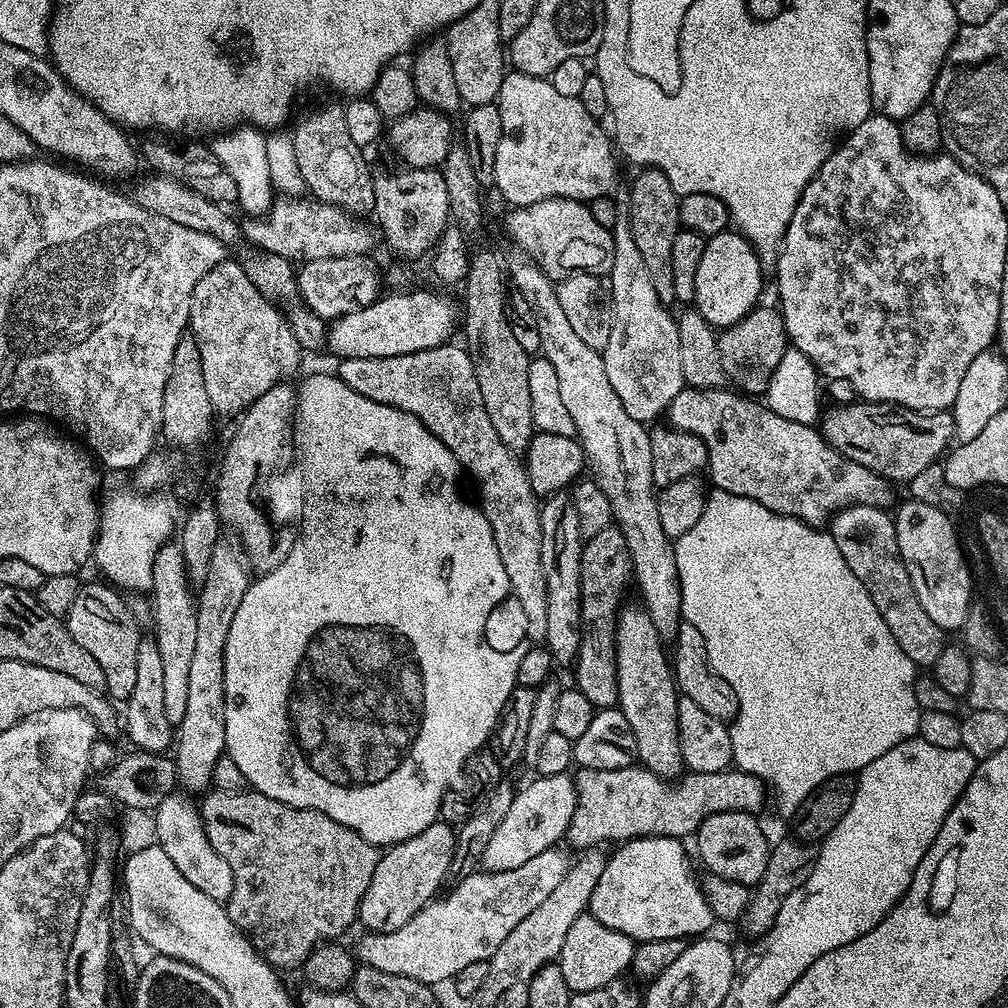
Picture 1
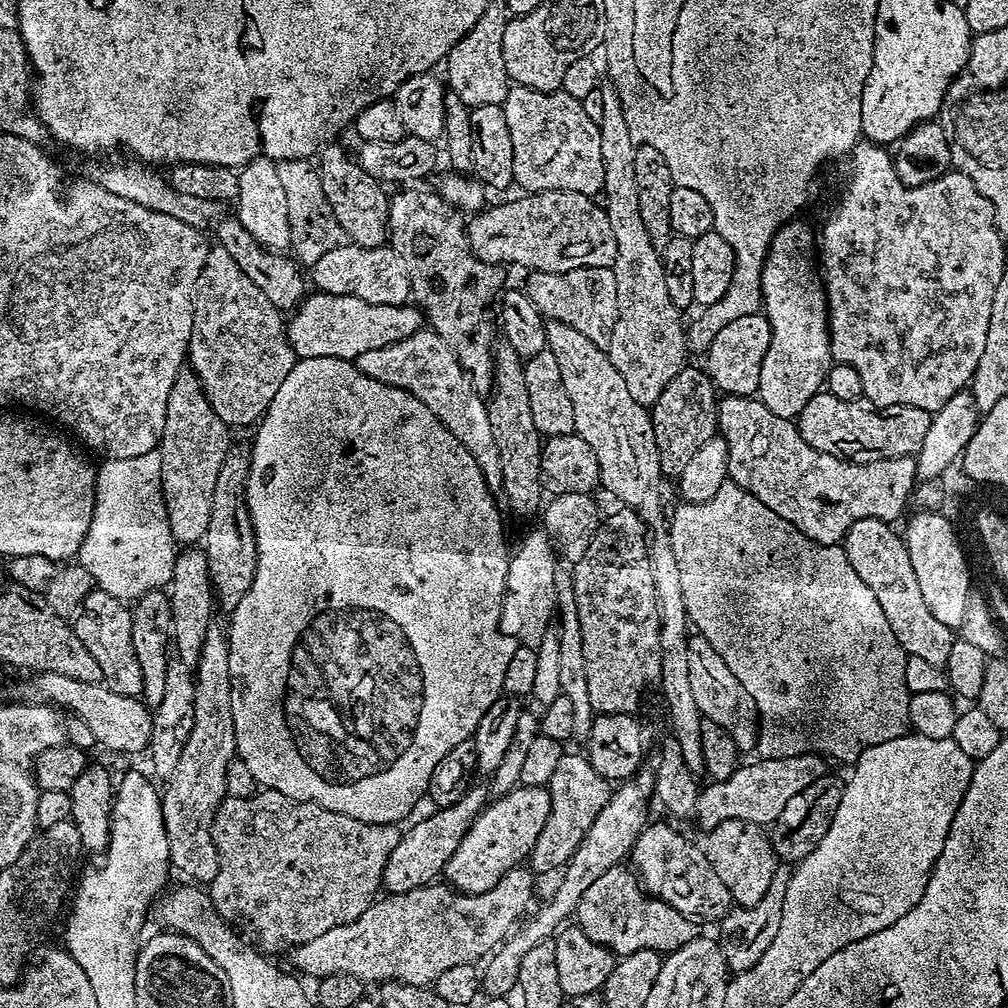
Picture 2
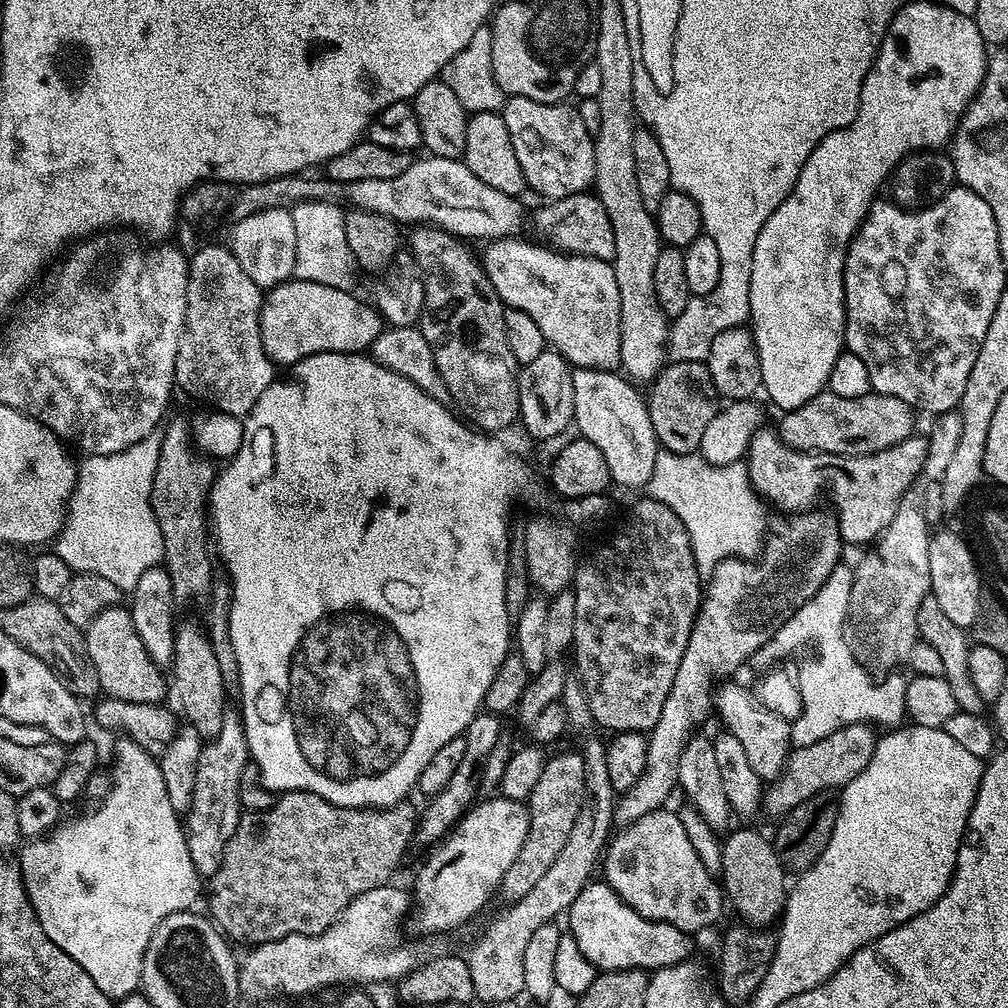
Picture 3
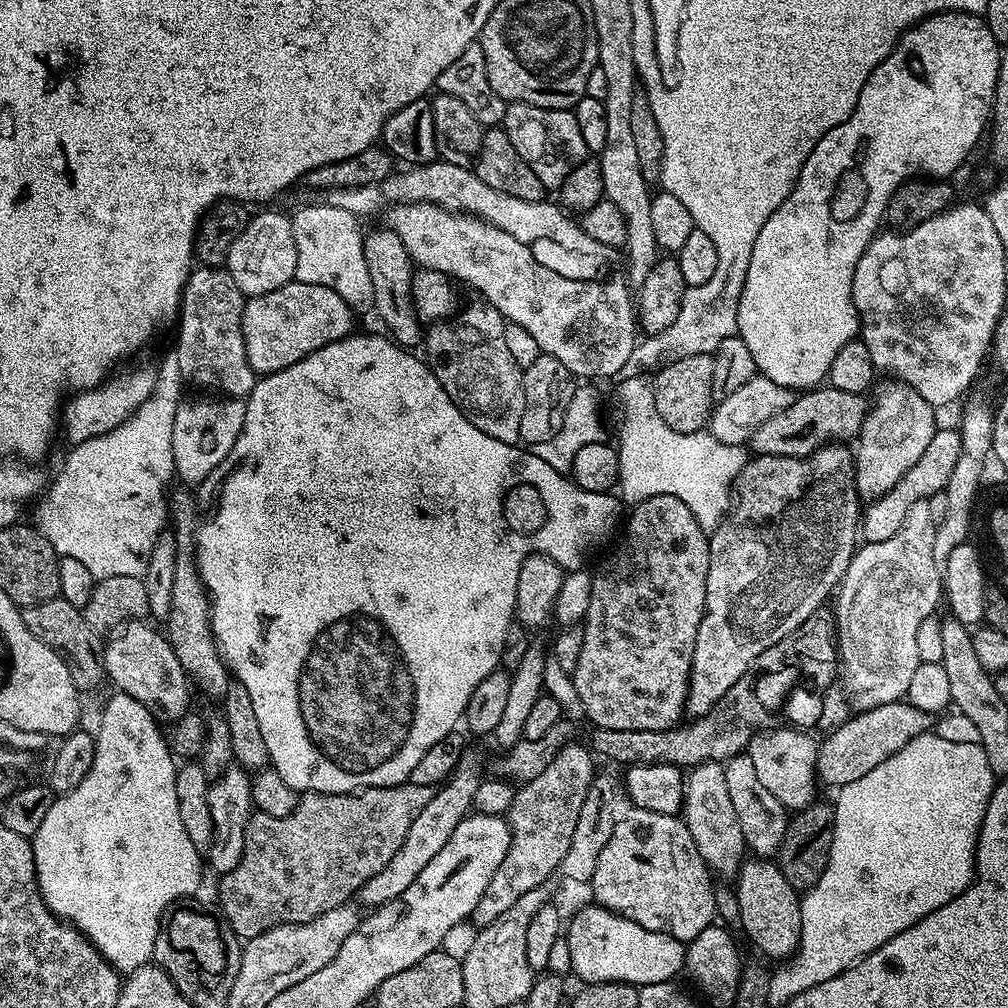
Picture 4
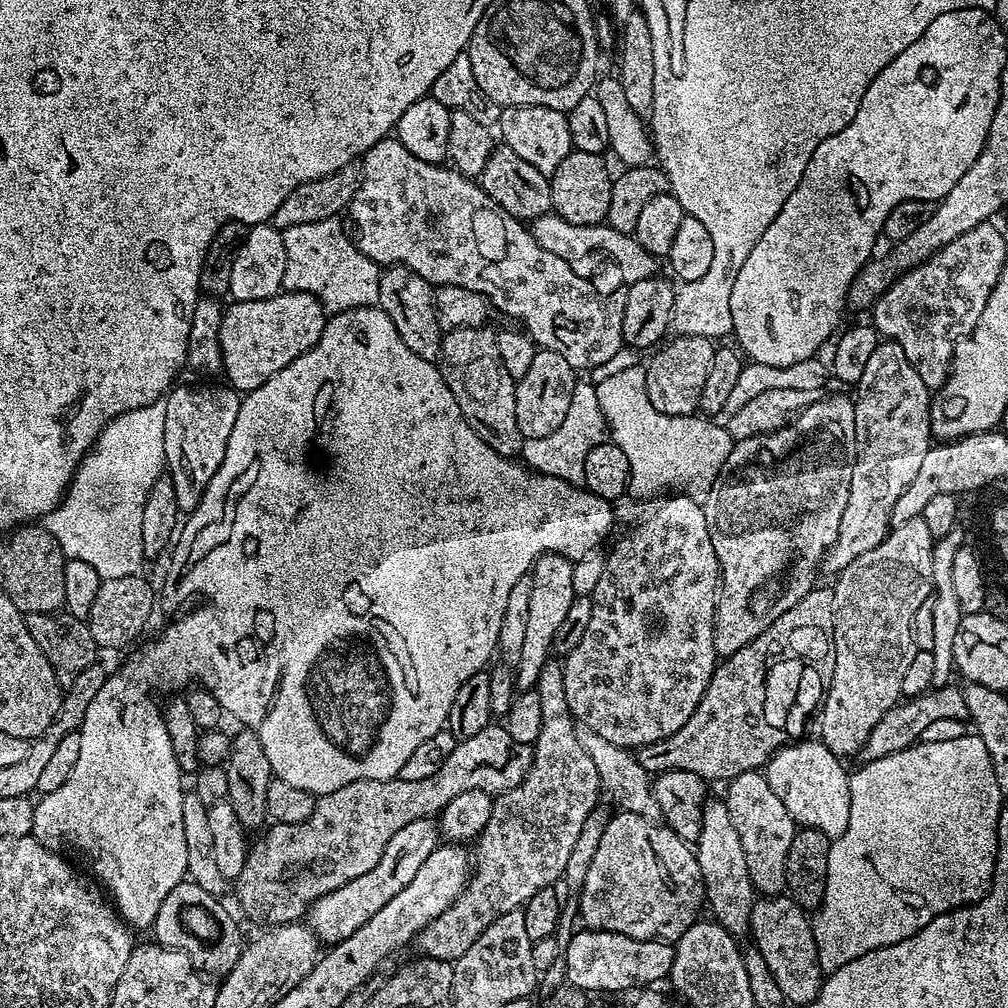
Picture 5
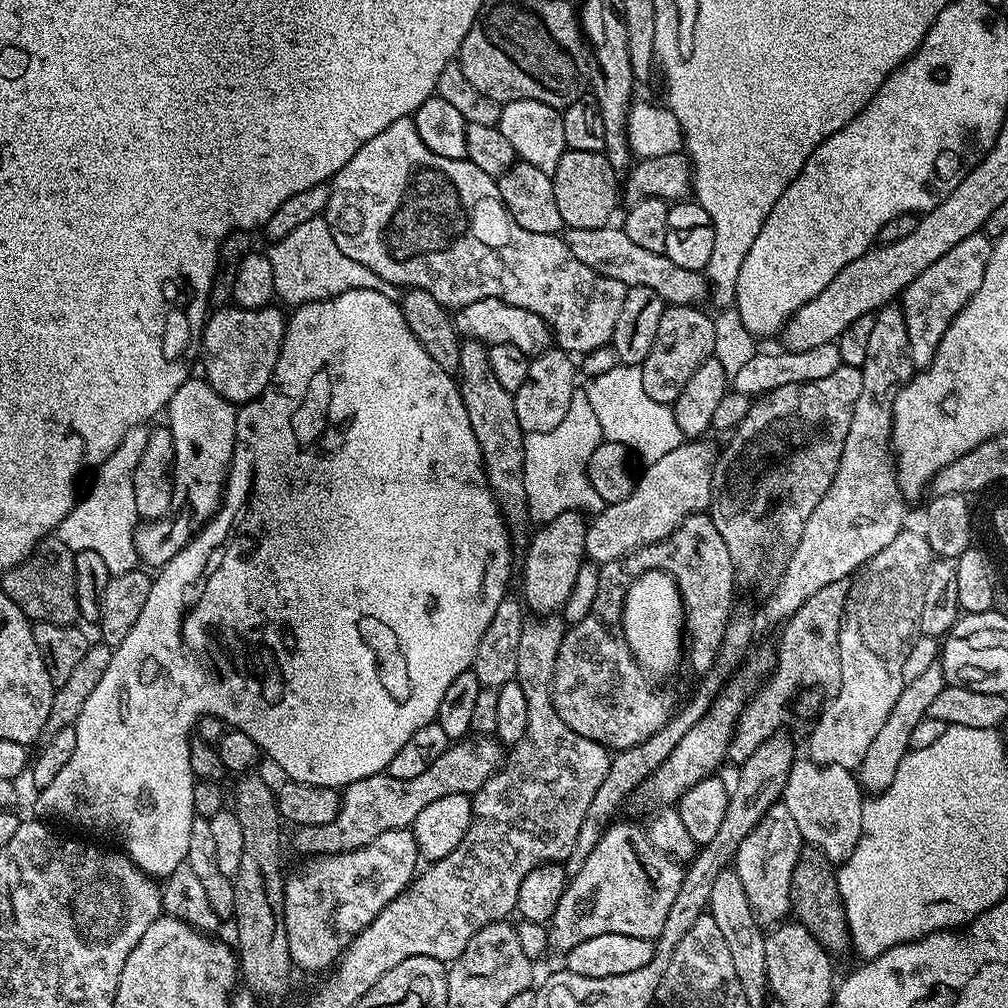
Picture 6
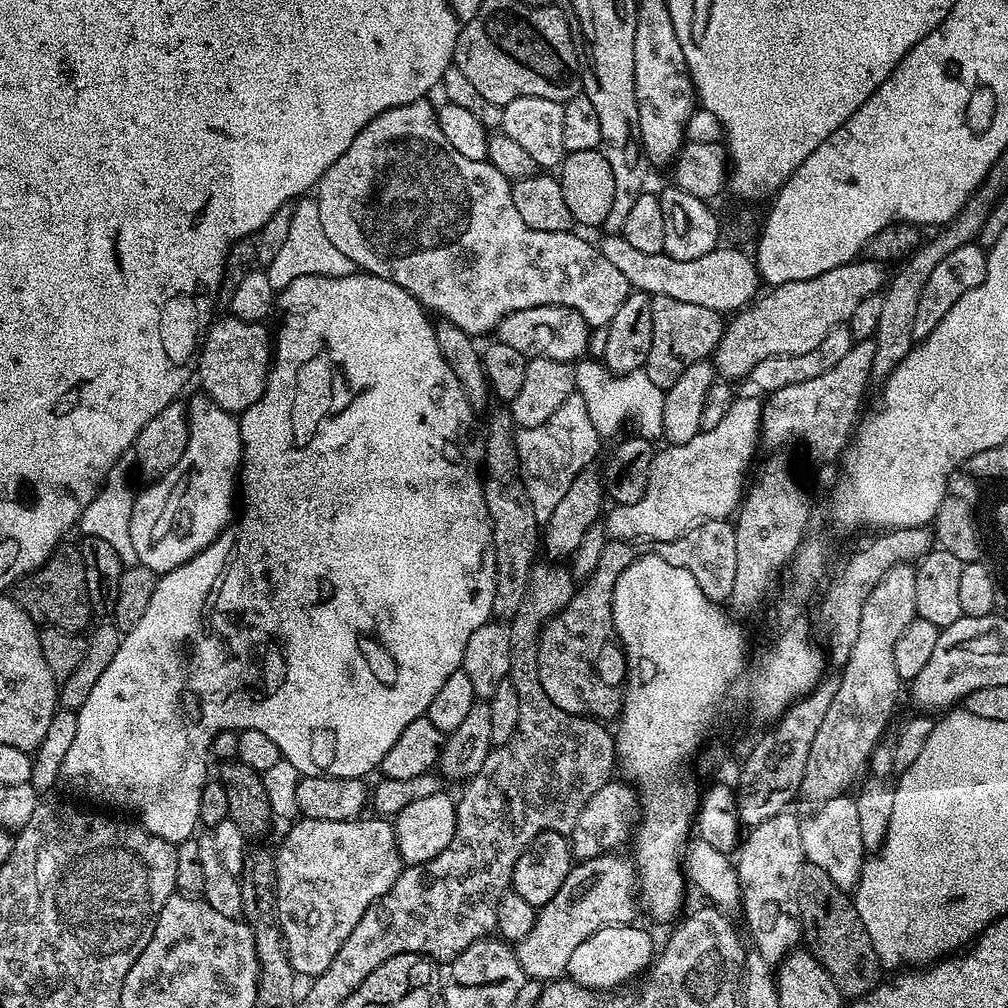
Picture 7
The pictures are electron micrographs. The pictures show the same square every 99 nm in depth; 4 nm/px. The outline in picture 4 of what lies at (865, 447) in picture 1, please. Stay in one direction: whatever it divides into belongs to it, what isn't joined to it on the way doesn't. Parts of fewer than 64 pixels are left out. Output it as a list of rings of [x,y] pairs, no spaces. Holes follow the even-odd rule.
[[[831,386],[801,391],[786,410],[766,418],[762,426],[752,431],[751,451],[758,456],[808,456],[825,444],[855,441],[870,407],[864,399],[863,395],[846,394],[846,390],[834,390]]]

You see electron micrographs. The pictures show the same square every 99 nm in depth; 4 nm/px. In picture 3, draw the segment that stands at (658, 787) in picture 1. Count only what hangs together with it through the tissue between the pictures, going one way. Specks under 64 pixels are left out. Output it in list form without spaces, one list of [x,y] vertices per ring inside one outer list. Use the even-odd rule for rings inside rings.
[[[851,724],[842,730],[834,730],[834,734],[826,734],[826,738],[818,738],[818,742],[810,746],[796,748],[784,763],[784,771],[765,787],[763,811],[775,818],[783,818],[791,808],[806,802],[806,798],[814,794],[844,789],[855,776],[866,770],[874,754],[878,736],[872,732],[875,732],[873,725]],[[579,751],[576,752],[564,752],[561,756],[556,756],[545,763],[542,770],[542,778],[538,778],[537,784],[534,786],[534,790],[528,795],[528,833],[526,834],[526,842],[522,846],[522,850],[518,850],[518,858],[514,858],[514,863],[510,865],[510,870],[506,870],[506,874],[502,878],[498,892],[502,897],[505,896],[505,901],[511,902],[513,900],[520,900],[534,885],[542,878],[542,874],[546,874],[546,870],[550,870],[550,866],[554,866],[554,858],[558,858],[558,854],[562,854],[562,846],[566,846],[566,838],[570,838],[570,830],[574,826],[574,818],[578,818],[578,810],[582,810],[582,802],[584,801],[584,758]]]

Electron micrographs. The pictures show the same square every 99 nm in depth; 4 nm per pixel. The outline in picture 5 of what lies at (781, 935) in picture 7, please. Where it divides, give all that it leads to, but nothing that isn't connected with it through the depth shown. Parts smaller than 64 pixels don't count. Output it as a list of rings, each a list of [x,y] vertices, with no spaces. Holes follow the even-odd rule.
[[[753,770],[738,774],[727,781],[728,793],[722,796],[724,805],[730,810],[730,818],[742,838],[742,846],[746,850],[746,862],[749,868],[783,869],[784,859],[790,850],[790,842],[794,842],[794,834],[798,827],[796,819],[782,806],[782,798],[770,790],[770,782],[763,771]]]

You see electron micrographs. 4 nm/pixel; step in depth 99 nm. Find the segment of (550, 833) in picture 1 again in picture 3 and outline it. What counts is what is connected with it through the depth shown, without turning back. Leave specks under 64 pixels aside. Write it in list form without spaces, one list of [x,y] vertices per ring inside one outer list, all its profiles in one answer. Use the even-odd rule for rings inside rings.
[[[499,794],[481,799],[472,805],[450,835],[439,846],[433,847],[428,861],[420,868],[416,876],[416,896],[414,892],[414,916],[416,912],[416,928],[420,932],[446,932],[467,922],[476,916],[488,904],[488,899],[497,895],[502,878],[514,858],[518,858],[518,850],[526,842],[528,833],[528,806],[518,800],[508,800]]]

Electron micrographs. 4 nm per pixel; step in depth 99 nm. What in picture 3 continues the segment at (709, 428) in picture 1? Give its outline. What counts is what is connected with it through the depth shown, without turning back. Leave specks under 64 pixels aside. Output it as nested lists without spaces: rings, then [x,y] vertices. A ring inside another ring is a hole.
[[[762,426],[752,435],[752,441],[748,443],[746,463],[748,466],[748,481],[756,495],[763,498],[769,505],[777,504],[785,508],[785,513],[800,514],[808,508],[824,491],[832,499],[836,507],[834,519],[840,528],[840,539],[845,545],[868,544],[879,540],[880,535],[894,522],[894,514],[898,514],[898,506],[902,498],[909,495],[908,487],[915,485],[923,470],[923,464],[927,458],[928,441],[923,435],[913,434],[907,440],[898,442],[881,452],[875,452],[869,456],[832,456],[829,452],[799,452],[782,442],[779,431],[775,427]]]

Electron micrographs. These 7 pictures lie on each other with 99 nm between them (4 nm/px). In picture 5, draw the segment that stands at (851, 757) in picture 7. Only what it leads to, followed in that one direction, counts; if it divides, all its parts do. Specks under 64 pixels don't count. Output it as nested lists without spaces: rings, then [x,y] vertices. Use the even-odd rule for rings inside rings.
[[[923,518],[919,520],[911,520],[910,522],[906,522],[902,526],[898,526],[897,528],[892,528],[888,533],[888,537],[878,546],[874,546],[874,550],[866,550],[866,554],[862,554],[858,558],[854,558],[854,562],[850,562],[849,564],[843,565],[839,569],[840,577],[836,580],[836,589],[832,592],[832,601],[830,601],[831,607],[834,609],[832,613],[832,617],[834,618],[834,626],[832,627],[832,633],[834,634],[834,646],[836,647],[836,657],[834,658],[834,678],[830,682],[830,686],[826,689],[826,695],[828,696],[824,700],[824,709],[820,712],[820,733],[818,733],[819,739],[827,748],[829,748],[832,753],[841,758],[849,758],[848,756],[854,756],[856,753],[859,753],[860,747],[866,742],[866,738],[870,738],[870,730],[874,730],[874,726],[878,726],[878,722],[882,718],[882,714],[886,714],[886,710],[890,710],[896,703],[901,699],[902,696],[902,678],[906,675],[906,669],[909,668],[910,662],[914,662],[914,658],[916,657],[916,653],[918,651],[918,640],[914,635],[914,628],[912,632],[912,623],[916,620],[916,615],[920,612],[920,607],[927,605],[929,603],[930,597],[933,595],[934,589],[932,586],[932,545],[934,543],[934,537],[930,534],[930,529],[926,526],[926,522]]]

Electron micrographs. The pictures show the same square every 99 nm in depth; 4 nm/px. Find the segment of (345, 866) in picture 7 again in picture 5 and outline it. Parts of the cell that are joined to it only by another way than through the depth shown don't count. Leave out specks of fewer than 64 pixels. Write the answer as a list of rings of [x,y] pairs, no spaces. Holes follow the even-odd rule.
[[[435,819],[415,820],[410,826],[402,826],[390,842],[386,842],[386,850],[382,850],[382,858],[378,858],[378,866],[366,874],[354,878],[354,882],[346,882],[346,886],[338,886],[330,894],[318,898],[306,913],[306,923],[315,934],[321,945],[331,946],[350,938],[354,930],[361,928],[394,894],[398,894],[418,874],[418,869],[430,854],[441,843],[442,837],[438,831],[438,824]]]

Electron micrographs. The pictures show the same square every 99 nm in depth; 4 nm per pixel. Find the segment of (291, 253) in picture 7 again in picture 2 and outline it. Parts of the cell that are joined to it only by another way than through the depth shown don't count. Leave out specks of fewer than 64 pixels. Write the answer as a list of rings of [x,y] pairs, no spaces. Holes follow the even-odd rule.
[[[281,160],[276,165],[278,178],[282,180],[282,190],[285,191],[290,248],[294,250],[293,257],[306,268],[310,268],[327,250],[336,248],[343,237],[334,211],[322,190],[319,171],[310,165],[308,160]]]

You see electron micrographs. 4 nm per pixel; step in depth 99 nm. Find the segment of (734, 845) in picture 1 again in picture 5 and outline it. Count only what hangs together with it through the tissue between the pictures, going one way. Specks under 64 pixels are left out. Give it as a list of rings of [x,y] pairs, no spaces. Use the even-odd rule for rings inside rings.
[[[787,894],[768,896],[765,900],[757,899],[753,903],[748,925],[751,943],[762,952],[785,1001],[789,1005],[807,1006],[819,994],[822,983],[809,913]]]

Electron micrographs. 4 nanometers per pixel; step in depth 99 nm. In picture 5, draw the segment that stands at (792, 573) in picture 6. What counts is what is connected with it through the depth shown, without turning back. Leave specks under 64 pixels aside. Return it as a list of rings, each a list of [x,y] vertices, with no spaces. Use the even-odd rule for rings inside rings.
[[[881,339],[874,355],[866,362],[866,371],[854,385],[854,438],[856,439],[856,457],[852,460],[850,474],[850,498],[846,510],[842,510],[842,524],[838,530],[838,538],[830,549],[831,559],[843,566],[854,562],[866,550],[874,550],[888,537],[892,528],[892,511],[894,502],[902,498],[902,490],[914,482],[914,474],[922,466],[922,458],[926,458],[933,443],[932,423],[930,422],[930,389],[918,378],[918,370],[910,366],[910,358],[893,340]]]

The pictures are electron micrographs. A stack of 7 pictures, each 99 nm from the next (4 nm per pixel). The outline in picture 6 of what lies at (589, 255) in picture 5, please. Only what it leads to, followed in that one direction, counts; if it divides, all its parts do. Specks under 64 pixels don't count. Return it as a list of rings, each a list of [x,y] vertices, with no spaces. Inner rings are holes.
[[[605,226],[594,230],[578,230],[569,228],[563,233],[562,239],[568,245],[570,254],[578,258],[590,270],[602,274],[606,278],[614,278],[618,282],[627,284],[629,288],[634,286],[650,286],[663,298],[665,305],[691,304],[699,305],[700,299],[707,297],[710,292],[709,282],[704,272],[694,270],[682,270],[670,262],[670,258],[662,252],[646,250],[637,246],[631,238],[626,238],[623,227]]]

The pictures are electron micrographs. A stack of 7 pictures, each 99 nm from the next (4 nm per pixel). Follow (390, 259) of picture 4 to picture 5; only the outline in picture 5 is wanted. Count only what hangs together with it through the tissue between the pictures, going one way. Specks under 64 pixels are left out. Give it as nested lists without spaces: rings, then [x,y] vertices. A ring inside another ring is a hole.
[[[392,264],[385,267],[380,274],[378,306],[390,318],[406,348],[416,357],[433,362],[439,359],[444,329],[438,322],[435,291],[428,280],[404,265]]]

